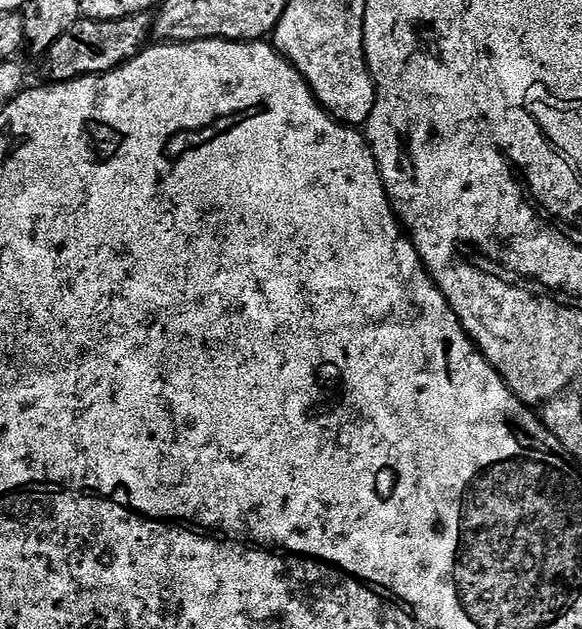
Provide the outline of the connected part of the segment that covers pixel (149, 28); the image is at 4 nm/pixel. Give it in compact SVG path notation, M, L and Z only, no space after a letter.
M139 12L117 20L89 20L82 18L43 57L44 72L52 84L68 84L79 76L102 76L122 64L128 64L149 47L154 36L152 12Z

